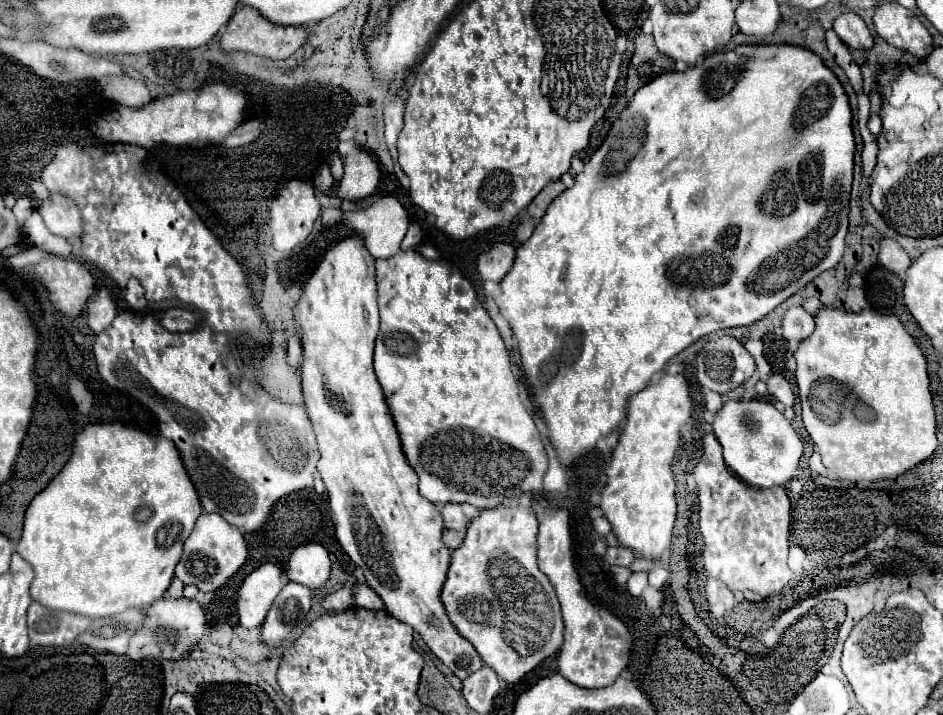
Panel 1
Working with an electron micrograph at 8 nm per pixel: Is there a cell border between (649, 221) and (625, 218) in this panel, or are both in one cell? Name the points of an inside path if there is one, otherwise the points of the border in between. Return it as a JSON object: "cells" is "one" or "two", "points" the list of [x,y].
{"cells":"one","points":[[638,212]]}

